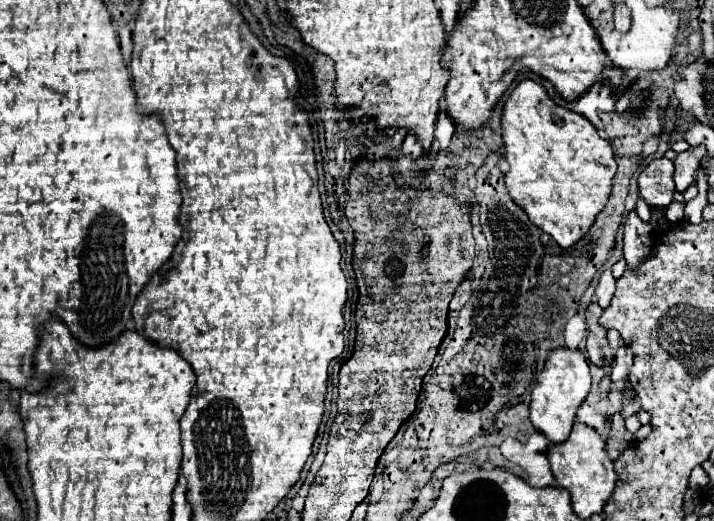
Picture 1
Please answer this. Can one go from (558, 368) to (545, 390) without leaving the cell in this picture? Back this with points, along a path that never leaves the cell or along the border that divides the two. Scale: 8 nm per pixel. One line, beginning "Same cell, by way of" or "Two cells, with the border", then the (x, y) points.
Same cell, by way of (551, 379)

